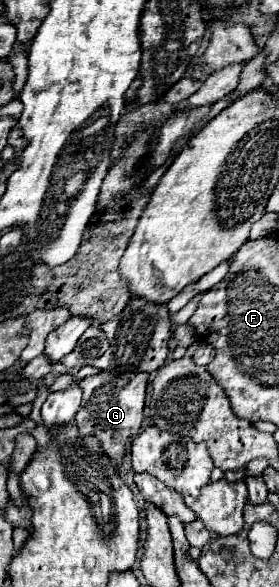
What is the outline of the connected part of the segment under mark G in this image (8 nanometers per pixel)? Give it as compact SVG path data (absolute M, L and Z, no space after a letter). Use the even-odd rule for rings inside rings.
M100 372L94 376L86 376L78 382L80 390L84 392L82 410L76 414L76 428L82 436L96 436L104 454L110 458L114 468L120 468L124 460L124 446L130 438L134 438L140 432L142 420L144 420L144 398L146 398L146 384L148 374L138 374L128 384L116 386L114 374Z

